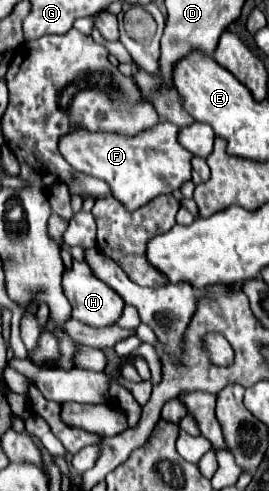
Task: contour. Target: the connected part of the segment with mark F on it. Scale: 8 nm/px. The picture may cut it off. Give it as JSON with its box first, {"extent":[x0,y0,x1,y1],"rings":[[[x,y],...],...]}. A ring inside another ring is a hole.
{"extent":[59,122,193,210],"rings":[[[159,122],[151,130],[145,130],[137,136],[73,130],[61,138],[59,150],[75,170],[105,180],[111,186],[113,196],[123,202],[127,210],[137,210],[155,196],[179,190],[181,184],[191,178],[193,154],[179,144],[177,134],[179,128],[171,122]]]}

